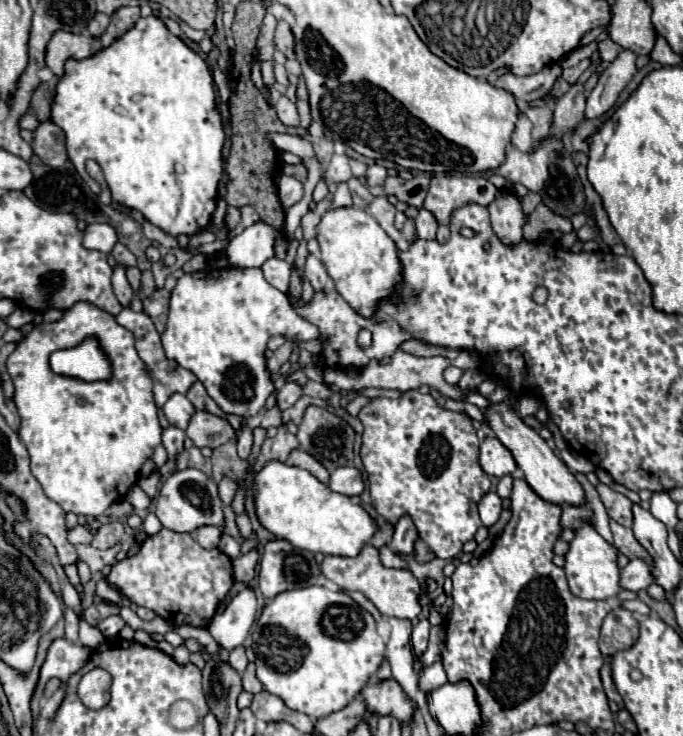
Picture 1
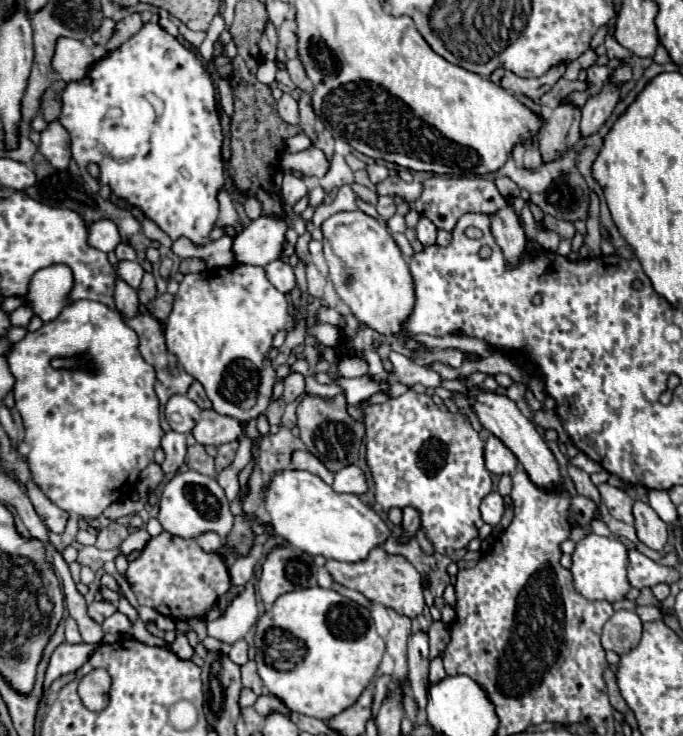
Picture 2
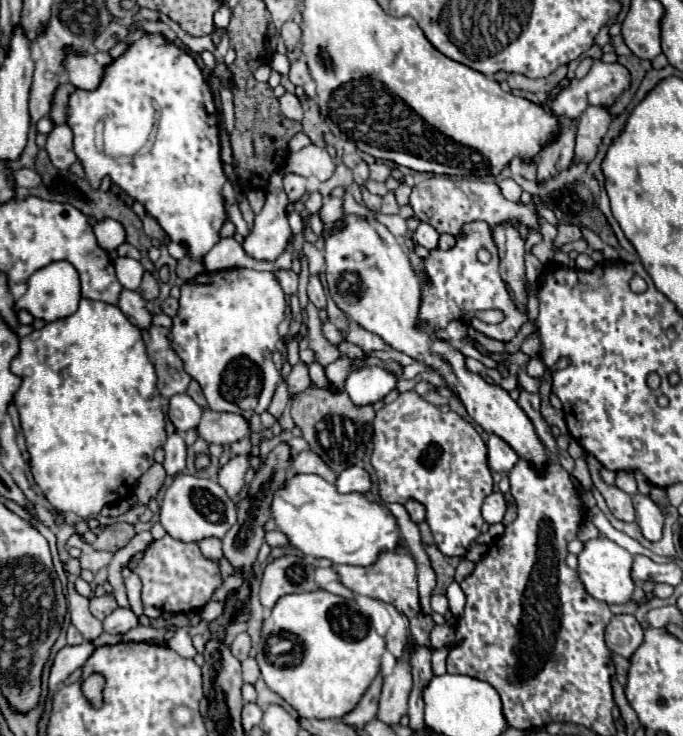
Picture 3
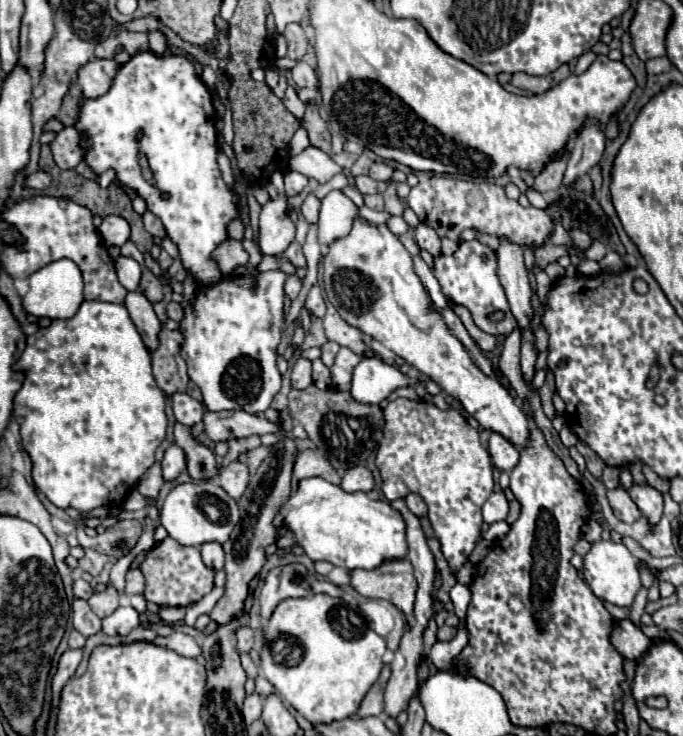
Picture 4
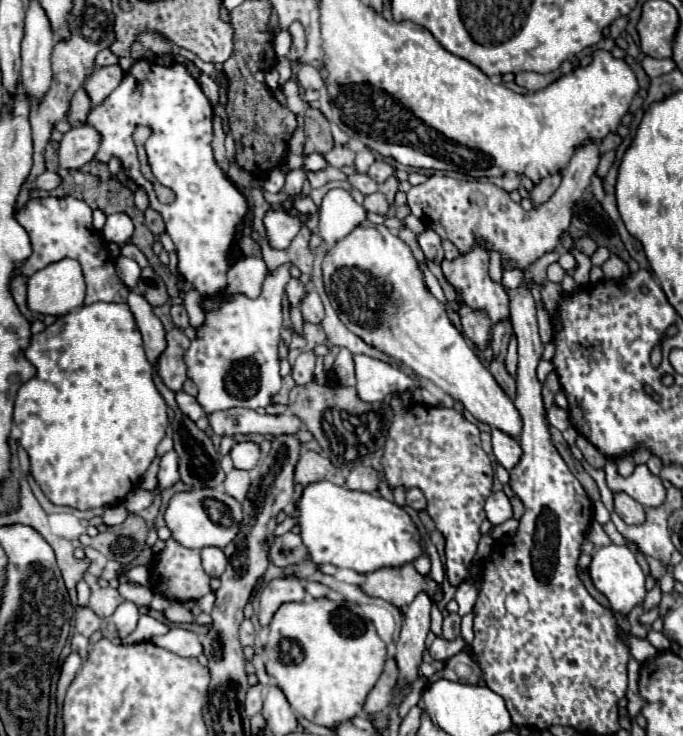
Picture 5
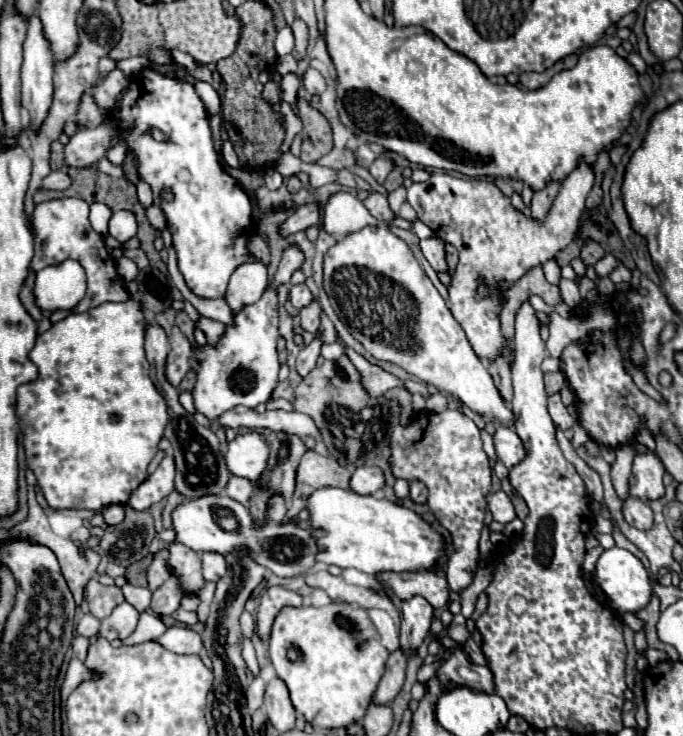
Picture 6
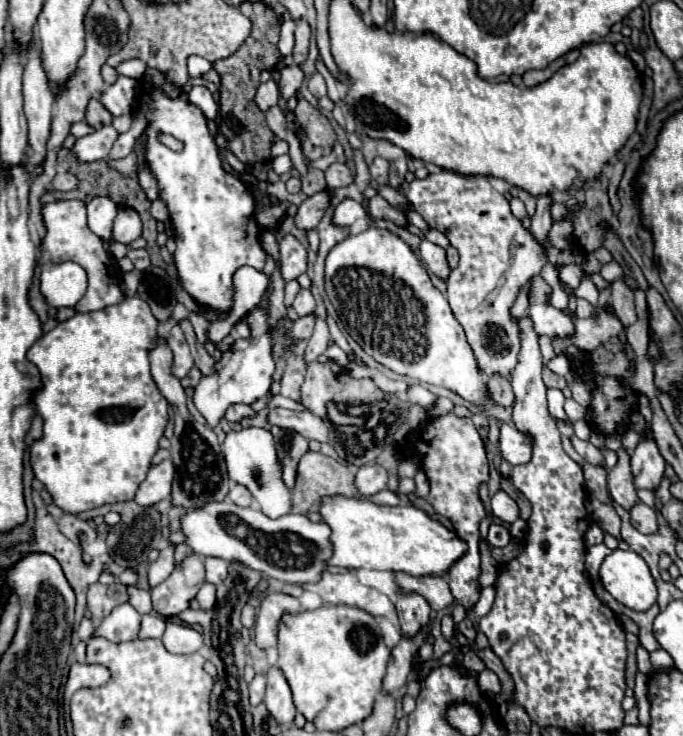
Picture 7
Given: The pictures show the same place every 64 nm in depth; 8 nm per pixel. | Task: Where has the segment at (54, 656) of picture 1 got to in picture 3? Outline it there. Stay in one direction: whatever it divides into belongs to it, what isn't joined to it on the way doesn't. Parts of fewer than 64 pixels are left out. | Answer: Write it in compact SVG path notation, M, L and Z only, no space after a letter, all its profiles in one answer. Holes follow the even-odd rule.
M90 642L62 648L62 650L56 654L56 658L54 658L48 684L60 684L60 682L64 682L76 668L80 668L80 666L88 660L88 656L90 656L92 652L94 652L94 646L92 646Z

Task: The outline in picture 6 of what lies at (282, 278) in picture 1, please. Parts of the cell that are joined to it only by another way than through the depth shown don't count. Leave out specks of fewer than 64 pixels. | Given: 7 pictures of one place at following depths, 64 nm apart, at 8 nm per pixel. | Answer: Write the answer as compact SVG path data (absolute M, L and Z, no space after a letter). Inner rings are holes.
M292 284L290 286L290 302L294 304L294 308L304 308L308 306L312 300L312 292L308 290L306 284Z

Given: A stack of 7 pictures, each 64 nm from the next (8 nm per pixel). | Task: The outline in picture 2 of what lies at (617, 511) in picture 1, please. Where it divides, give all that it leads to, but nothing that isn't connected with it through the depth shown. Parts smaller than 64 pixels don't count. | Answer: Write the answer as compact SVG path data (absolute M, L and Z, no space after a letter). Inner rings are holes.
M600 484L598 492L600 492L608 512L616 520L622 520L626 524L634 524L634 516L632 516L632 504L634 504L634 500L626 492L622 492L620 488L614 488L610 484Z

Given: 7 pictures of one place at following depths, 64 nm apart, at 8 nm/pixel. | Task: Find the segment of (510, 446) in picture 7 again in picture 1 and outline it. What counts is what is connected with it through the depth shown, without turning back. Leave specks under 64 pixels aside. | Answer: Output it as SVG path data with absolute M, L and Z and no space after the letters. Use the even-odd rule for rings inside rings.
M488 436L480 446L480 466L488 476L502 478L516 470L510 450L494 436Z

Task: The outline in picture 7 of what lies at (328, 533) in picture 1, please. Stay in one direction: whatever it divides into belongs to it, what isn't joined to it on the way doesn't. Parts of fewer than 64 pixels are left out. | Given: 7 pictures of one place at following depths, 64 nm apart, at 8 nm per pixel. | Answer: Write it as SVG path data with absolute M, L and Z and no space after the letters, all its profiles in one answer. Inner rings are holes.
M322 496L320 498L320 516L332 530L330 544L332 544L332 558L328 564L348 568L348 570L392 570L392 572L406 572L412 576L440 576L448 572L448 568L466 552L466 544L442 524L432 520L426 512L414 506L380 506L372 500L362 496L346 498L346 496Z

